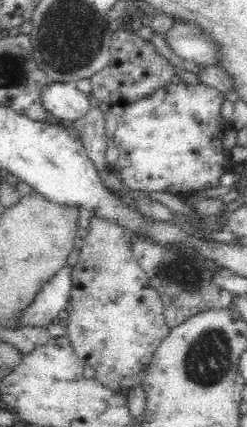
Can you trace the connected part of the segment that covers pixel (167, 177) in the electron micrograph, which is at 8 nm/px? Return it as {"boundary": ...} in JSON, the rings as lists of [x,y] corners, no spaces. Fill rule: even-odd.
{"boundary":[[[167,83],[150,95],[131,103],[121,115],[113,143],[119,151],[117,162],[111,169],[118,172],[125,189],[138,191],[168,191],[168,193],[190,193],[195,190],[218,186],[220,175],[231,167],[230,156],[222,148],[222,138],[229,124],[220,118],[220,103],[225,98],[218,89],[206,84]]]}

